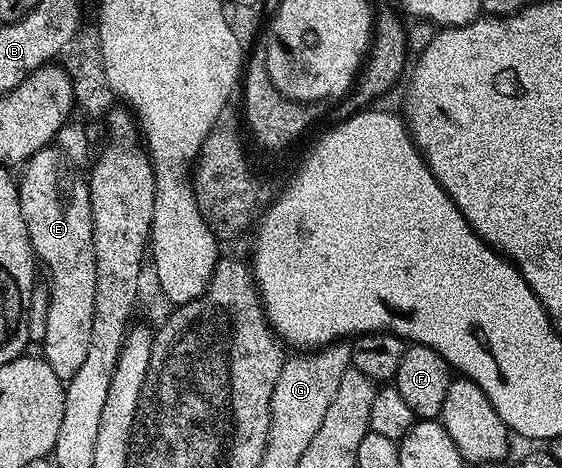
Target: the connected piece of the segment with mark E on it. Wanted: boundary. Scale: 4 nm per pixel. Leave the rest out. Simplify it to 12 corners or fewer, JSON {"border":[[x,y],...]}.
{"border":[[59,151],[18,176],[43,271],[43,359],[67,382],[86,362],[96,293],[87,187],[67,200]]}

